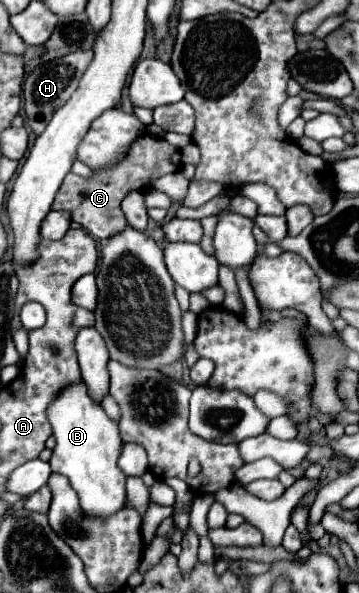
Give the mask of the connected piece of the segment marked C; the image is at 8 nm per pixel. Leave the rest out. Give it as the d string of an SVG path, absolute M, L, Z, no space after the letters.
M150 134L138 136L134 144L130 144L130 152L126 152L126 160L114 164L114 168L104 168L102 172L92 172L90 178L82 178L78 174L66 174L52 210L66 210L72 214L72 220L82 224L86 232L94 238L106 240L108 236L126 228L126 218L120 214L120 202L130 190L144 190L148 180L160 178L164 174L180 170L180 150L170 146L164 138L156 138Z

